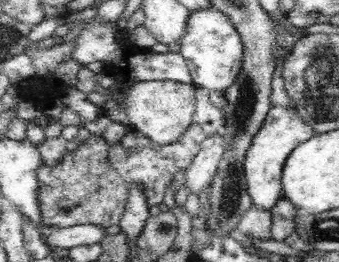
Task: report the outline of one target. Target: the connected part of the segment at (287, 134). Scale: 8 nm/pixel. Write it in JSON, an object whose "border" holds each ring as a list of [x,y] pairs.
{"border":[[[284,61],[276,64],[271,81],[272,93],[270,95],[270,109],[264,119],[263,127],[260,132],[252,139],[252,144],[244,159],[244,171],[247,177],[247,191],[250,194],[251,202],[256,207],[272,210],[276,202],[283,198],[282,175],[284,163],[288,155],[294,151],[299,144],[305,143],[314,137],[315,132],[293,108],[292,98],[287,94],[282,78]]]}

